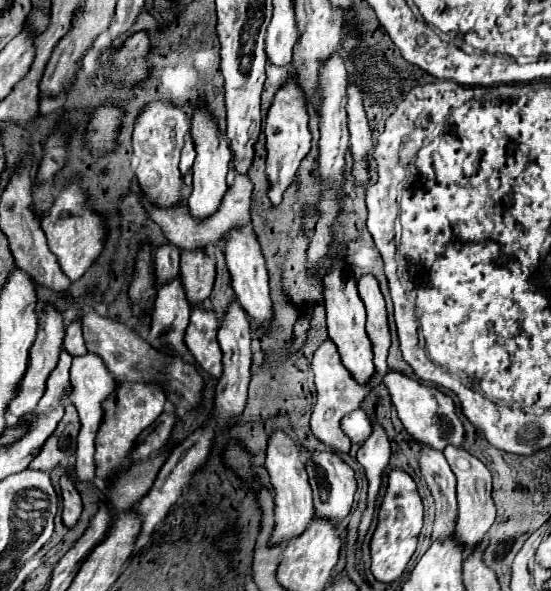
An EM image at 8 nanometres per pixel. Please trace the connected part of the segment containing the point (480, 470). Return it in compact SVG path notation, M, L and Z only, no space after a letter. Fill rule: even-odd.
M447 446L443 450L455 478L457 478L457 502L459 502L459 516L457 516L457 538L465 544L465 550L471 550L471 546L475 546L477 542L481 542L493 520L495 520L495 504L491 498L491 472L487 470L487 466L475 458L473 454L469 454L467 450L463 450L461 446Z

